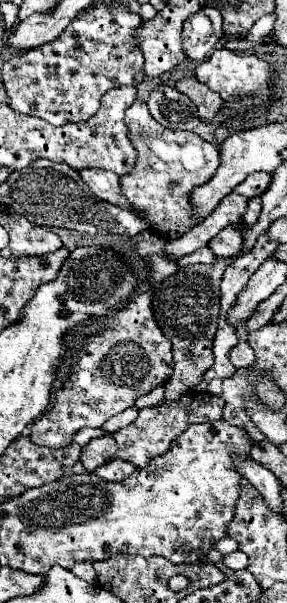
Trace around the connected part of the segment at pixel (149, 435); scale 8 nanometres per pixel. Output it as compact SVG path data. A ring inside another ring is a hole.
M191 389L175 401L167 401L167 403L153 407L153 409L141 409L139 417L131 425L127 425L115 433L109 433L109 435L103 435L99 439L89 441L83 447L81 463L85 465L87 471L93 473L99 465L105 465L107 461L111 461L105 455L117 455L117 459L131 461L135 467L147 467L151 457L167 453L167 449L171 447L171 441L175 441L175 437L179 437L179 433L183 433L183 429L189 429L195 423L207 423L207 421L221 419L223 405L225 405L225 401L221 397L207 393L207 391Z

